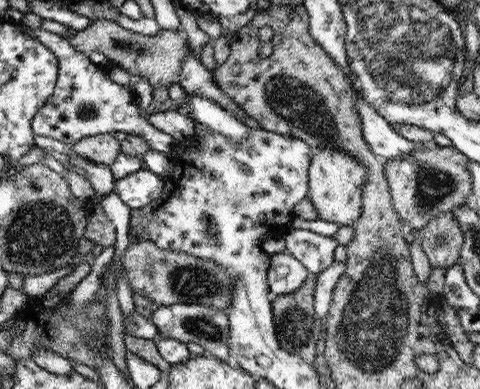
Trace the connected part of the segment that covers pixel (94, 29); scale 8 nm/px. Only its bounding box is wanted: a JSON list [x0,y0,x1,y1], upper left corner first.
[64,19,190,88]

